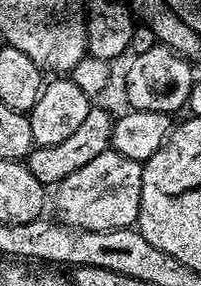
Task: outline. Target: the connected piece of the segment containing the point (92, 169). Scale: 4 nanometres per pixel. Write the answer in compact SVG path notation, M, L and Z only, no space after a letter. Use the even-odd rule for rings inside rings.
M106 149L89 164L57 183L54 194L55 217L61 224L86 231L125 230L137 223L142 165Z

